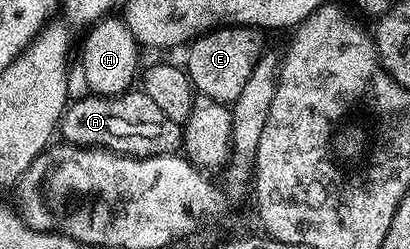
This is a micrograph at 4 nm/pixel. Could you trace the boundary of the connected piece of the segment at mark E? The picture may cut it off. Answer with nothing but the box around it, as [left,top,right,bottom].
[186,26,266,104]

